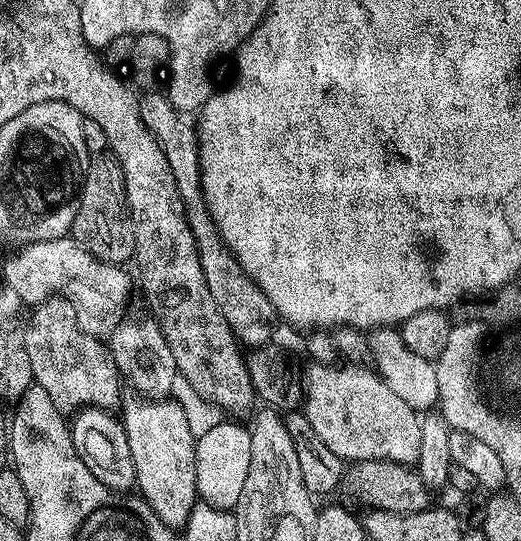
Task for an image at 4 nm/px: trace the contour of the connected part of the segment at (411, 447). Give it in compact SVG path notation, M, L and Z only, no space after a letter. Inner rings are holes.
M311 363L307 370L302 370L301 384L303 387L303 402L301 411L309 419L309 427L313 427L313 431L317 431L317 439L321 439L321 443L325 443L325 447L329 447L329 451L333 451L333 455L342 457L344 462L358 463L361 461L392 461L398 465L414 466L419 459L419 448L421 447L421 417L413 408L409 407L409 403L404 403L399 396L393 392L387 384L383 382L382 377L374 368L368 367L366 364L356 363L340 363L318 364Z

